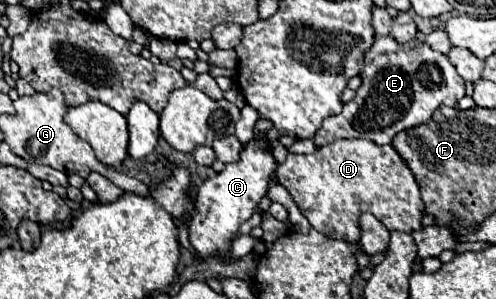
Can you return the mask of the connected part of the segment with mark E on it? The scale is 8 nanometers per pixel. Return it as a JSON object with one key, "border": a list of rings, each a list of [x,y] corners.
{"border":[[[377,36],[371,50],[365,56],[361,86],[355,92],[355,98],[343,106],[341,114],[323,120],[323,126],[315,134],[315,144],[325,146],[335,138],[369,138],[375,144],[391,144],[395,134],[409,130],[411,126],[427,124],[439,106],[455,106],[457,100],[461,100],[463,96],[465,96],[465,82],[463,78],[459,78],[455,66],[451,66],[445,54],[431,50],[427,42],[421,42],[417,38],[413,38],[407,44],[399,44],[391,36]]]}

